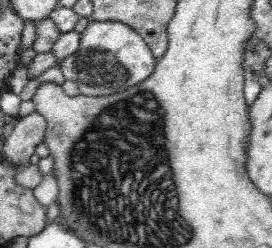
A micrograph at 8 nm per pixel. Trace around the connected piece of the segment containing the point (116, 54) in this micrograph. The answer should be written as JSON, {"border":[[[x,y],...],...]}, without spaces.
{"border":[[[92,21],[80,33],[78,50],[60,64],[66,81],[78,83],[81,95],[107,96],[142,83],[154,72],[158,59],[130,25],[118,21]]]}

